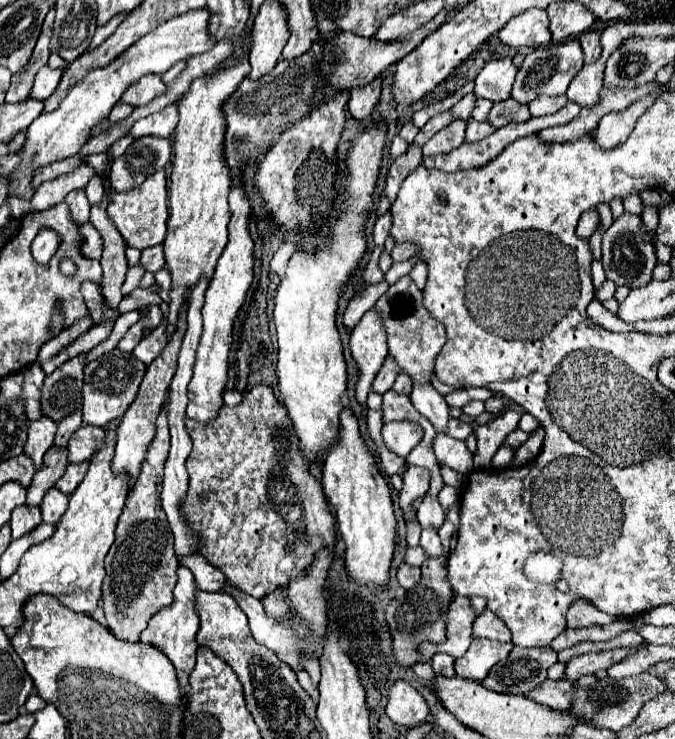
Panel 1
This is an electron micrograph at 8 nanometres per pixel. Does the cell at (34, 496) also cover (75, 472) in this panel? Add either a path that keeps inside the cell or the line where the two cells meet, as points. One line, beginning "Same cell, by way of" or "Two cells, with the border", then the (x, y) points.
Two cells, with the border (55, 486), (57, 480), (59, 480), (59, 478), (61, 478), (61, 476), (63, 476), (63, 474), (65, 473), (68, 463)

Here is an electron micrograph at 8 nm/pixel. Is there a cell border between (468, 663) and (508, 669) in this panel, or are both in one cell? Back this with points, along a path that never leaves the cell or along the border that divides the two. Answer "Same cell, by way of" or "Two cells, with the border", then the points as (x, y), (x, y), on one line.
Two cells, with the border (480, 681), (487, 677), (489, 670), (495, 664), (510, 657), (514, 646)

